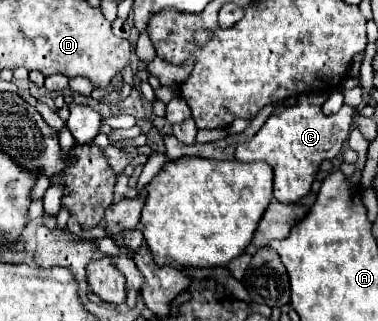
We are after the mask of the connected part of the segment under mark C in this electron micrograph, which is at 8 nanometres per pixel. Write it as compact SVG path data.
M302 93L296 105L274 107L262 129L250 141L236 147L236 161L266 161L272 165L274 199L280 203L300 201L310 191L320 163L324 159L334 159L350 133L350 123L356 109L344 103L340 113L326 117L322 113L322 105L327 98L327 93Z

